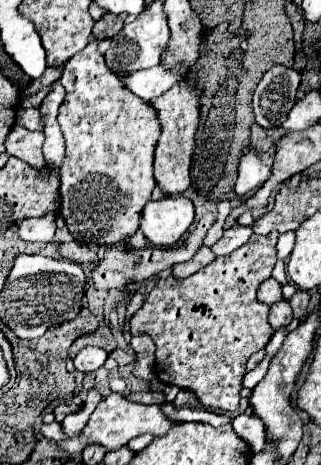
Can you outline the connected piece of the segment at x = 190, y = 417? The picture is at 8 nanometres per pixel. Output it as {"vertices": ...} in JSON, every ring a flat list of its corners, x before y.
{"vertices":[[162,404,160,406,168,418,174,418,176,422,202,422,202,424,210,424,210,426,224,426,230,422,228,414,216,414,210,412,206,408,176,408,174,404]]}

